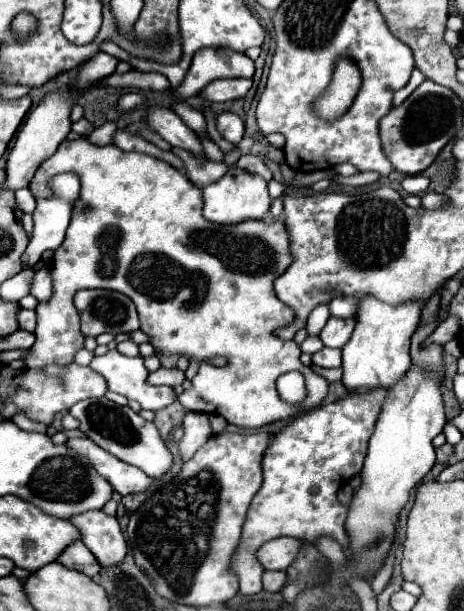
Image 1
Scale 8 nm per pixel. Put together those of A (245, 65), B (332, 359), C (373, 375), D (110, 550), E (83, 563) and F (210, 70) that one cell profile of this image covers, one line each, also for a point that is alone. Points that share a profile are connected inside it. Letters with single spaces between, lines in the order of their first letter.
A F
B
C
D
E

